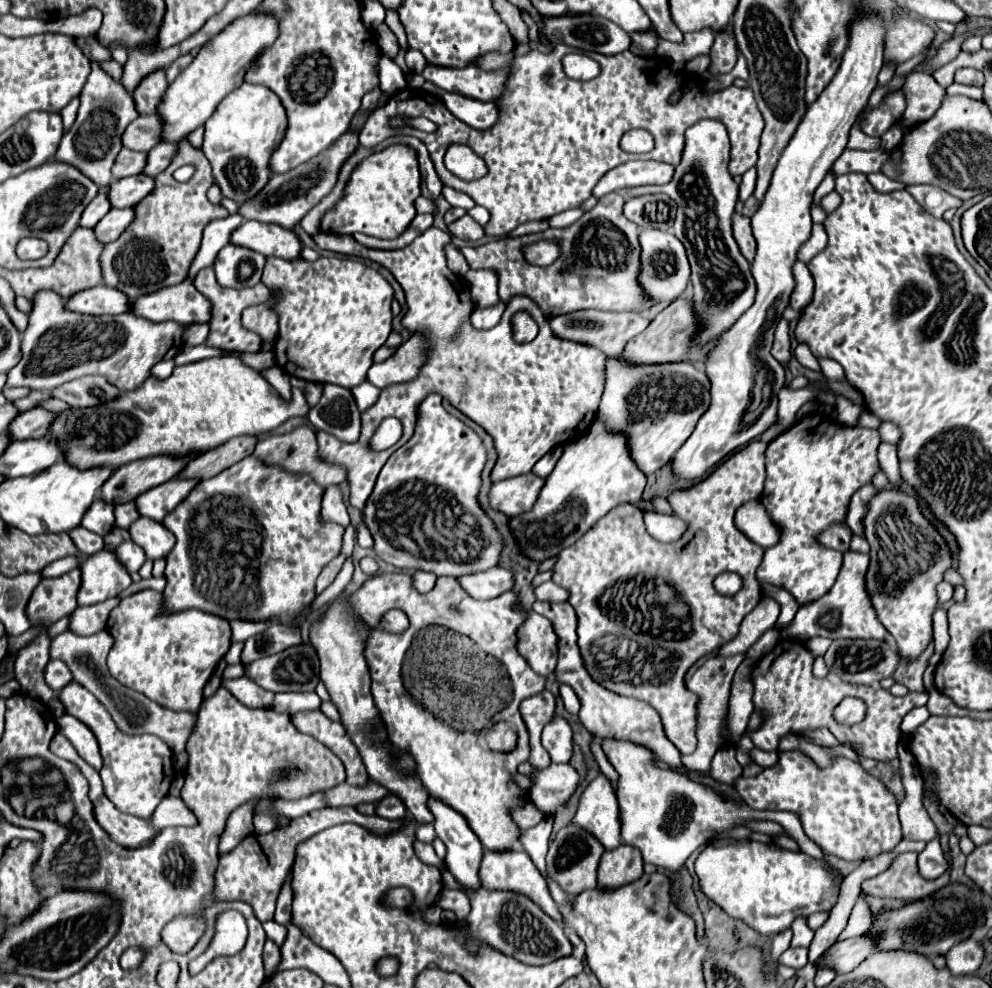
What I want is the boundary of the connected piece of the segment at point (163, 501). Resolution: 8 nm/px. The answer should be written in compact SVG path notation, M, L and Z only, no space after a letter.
M180 478L164 482L136 498L136 506L140 508L142 516L162 522L164 516L172 512L184 500L184 496L188 496L198 484L200 480L180 480Z

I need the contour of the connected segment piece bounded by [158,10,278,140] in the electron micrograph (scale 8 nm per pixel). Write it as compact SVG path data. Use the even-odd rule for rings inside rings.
M252 10L232 24L228 24L220 34L210 38L194 58L194 62L168 86L158 114L164 118L162 140L182 140L194 128L202 126L216 110L216 106L244 82L244 74L250 64L264 52L266 46L274 44L278 38L278 18L270 12Z

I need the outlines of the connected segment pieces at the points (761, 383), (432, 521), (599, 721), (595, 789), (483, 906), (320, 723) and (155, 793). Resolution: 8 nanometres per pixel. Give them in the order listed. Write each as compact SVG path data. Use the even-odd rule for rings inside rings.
M864 16L852 24L850 44L844 52L838 74L798 124L792 140L776 164L770 188L766 190L758 212L750 220L758 244L756 258L752 262L752 276L758 286L756 302L736 320L736 324L722 336L720 344L708 354L706 372L712 380L712 404L700 418L692 436L672 458L672 472L682 480L700 482L714 464L724 460L736 448L760 438L770 426L776 424L778 392L786 386L786 378L784 366L780 366L770 354L774 328L788 306L790 292L794 290L792 264L796 262L800 246L810 238L810 204L814 190L820 186L834 160L844 152L850 126L856 122L856 116L862 112L872 90L876 88L876 78L882 70L882 40L884 28L878 16Z
M428 394L428 398L420 404L412 440L390 456L364 510L364 522L372 532L376 554L396 568L424 570L436 576L464 576L494 568L500 560L504 544L494 522L478 502L484 462L486 448L476 432L444 410L440 394Z
M536 602L534 612L546 616L552 622L554 632L560 638L560 656L558 656L558 666L556 666L556 680L560 684L568 684L578 694L580 704L582 704L580 712L578 712L580 722L598 738L618 738L620 736L618 740L644 744L646 748L656 752L658 760L662 760L670 766L680 766L682 764L680 762L680 752L666 738L658 712L650 704L644 704L642 700L620 696L612 690L606 690L604 686L594 682L592 676L586 672L584 660L580 656L580 648L576 644L576 638L578 638L574 634L574 624L576 622L574 622L574 608L570 606L570 602Z
M604 774L592 780L584 790L578 812L574 816L574 824L588 832L594 832L594 836L604 844L606 850L620 846L622 836L616 792Z
M478 888L478 892L466 892L472 904L472 912L466 918L468 930L476 940L470 942L472 950L476 950L478 942L486 942L500 952L514 956L524 964L548 964L556 958L568 956L572 952L572 944L566 938L562 926L552 920L546 912L540 910L528 896L520 892L506 890L486 890Z
M320 710L296 712L292 716L292 722L302 734L316 738L342 760L342 764L346 768L346 780L350 784L364 784L364 780L368 780L364 762L362 762L354 742L350 740L346 728L340 722L332 722Z
M72 682L68 688L62 688L60 700L68 704L68 714L88 724L100 744L100 754L104 760L102 766L102 782L106 796L114 802L120 812L128 812L140 818L150 818L160 800L168 794L168 788L174 778L174 754L172 750L156 736L142 734L130 736L118 730L110 712L100 704L100 700L88 692L84 686ZM138 764L138 772L136 772Z

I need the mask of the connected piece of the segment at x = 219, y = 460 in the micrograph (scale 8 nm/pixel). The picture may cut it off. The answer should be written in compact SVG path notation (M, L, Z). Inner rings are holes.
M240 436L236 440L228 440L228 444L222 444L220 448L204 452L204 456L198 456L192 460L188 468L184 468L184 474L180 478L212 478L226 468L234 466L236 462L244 460L254 452L258 444L256 436Z

